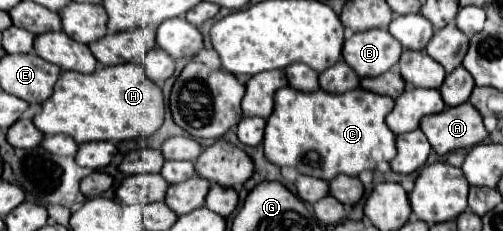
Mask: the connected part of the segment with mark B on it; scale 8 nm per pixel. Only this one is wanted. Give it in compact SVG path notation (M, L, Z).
M383 29L353 33L345 39L343 59L363 79L377 77L389 71L401 57L401 43Z

